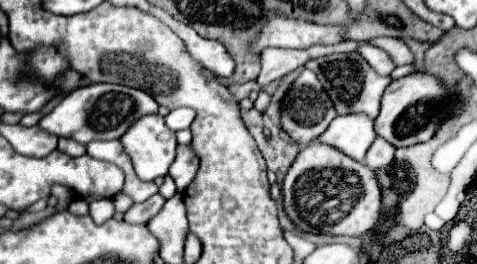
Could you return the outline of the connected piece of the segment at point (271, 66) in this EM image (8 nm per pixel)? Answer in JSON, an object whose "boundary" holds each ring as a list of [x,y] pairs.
{"boundary":[[[344,42],[340,46],[310,46],[304,50],[280,50],[280,48],[264,48],[260,52],[262,70],[257,78],[260,88],[268,86],[274,80],[280,80],[284,74],[302,68],[308,60],[332,54],[332,52],[350,52],[358,42]]]}

